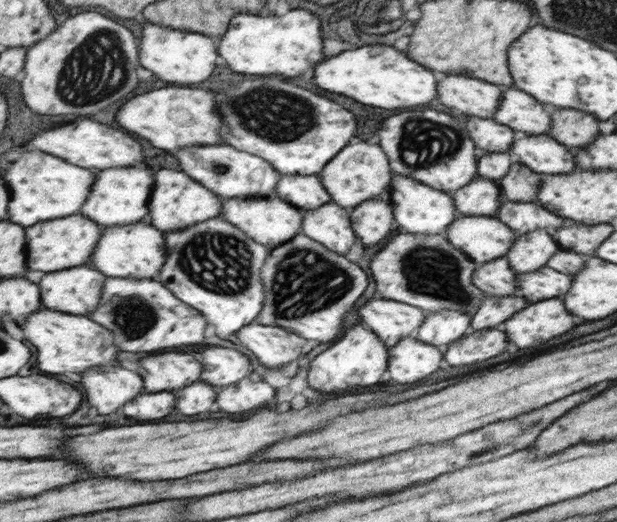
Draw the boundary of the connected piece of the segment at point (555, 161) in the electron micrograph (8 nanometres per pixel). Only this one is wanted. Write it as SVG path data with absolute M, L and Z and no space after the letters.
M518 133L511 149L514 155L518 155L520 162L538 173L558 175L579 169L573 151L546 133Z

